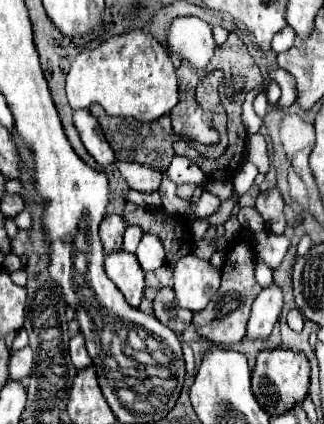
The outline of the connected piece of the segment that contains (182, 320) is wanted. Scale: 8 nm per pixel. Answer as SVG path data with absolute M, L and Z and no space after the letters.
M161 288L157 298L153 300L153 308L155 308L155 316L169 326L171 330L175 330L177 334L183 334L183 330L191 324L191 310L183 310L177 302L175 302L175 292L173 288Z

